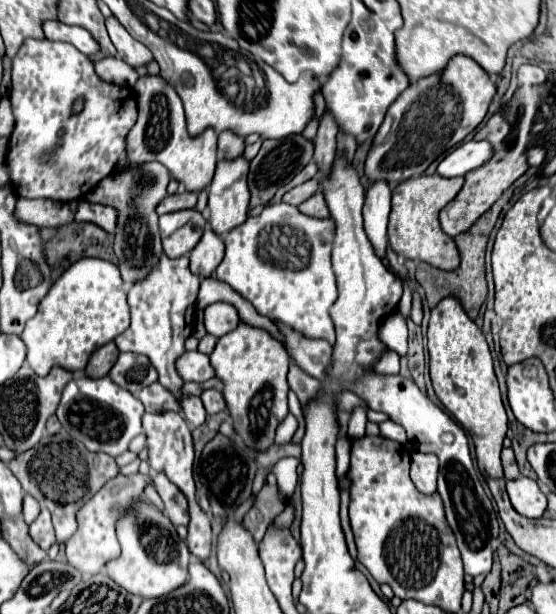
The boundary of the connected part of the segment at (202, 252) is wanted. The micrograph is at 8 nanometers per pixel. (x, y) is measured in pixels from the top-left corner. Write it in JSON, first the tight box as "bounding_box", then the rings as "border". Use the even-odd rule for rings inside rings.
{"bounding_box":[190,230,224,278],"border":[[[206,230],[196,248],[190,252],[190,270],[200,278],[208,278],[222,262],[222,256],[224,256],[222,238],[216,238],[212,230]]]}

